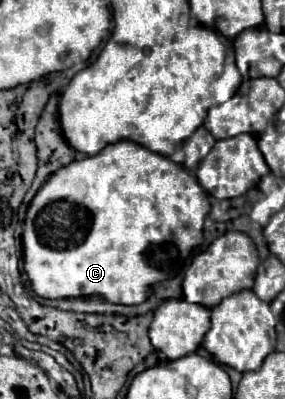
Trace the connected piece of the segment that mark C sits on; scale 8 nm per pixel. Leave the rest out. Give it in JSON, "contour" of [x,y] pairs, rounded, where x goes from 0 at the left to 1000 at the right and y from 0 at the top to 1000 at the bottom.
{"contour":[[[421,351],[421,356],[400,356],[400,361],[372,366],[358,381],[344,381],[330,391],[302,391],[288,401],[246,406],[246,416],[218,416],[218,426],[204,426],[204,436],[182,436],[147,461],[147,476],[133,476],[133,486],[119,491],[119,506],[105,506],[98,531],[91,531],[91,551],[84,551],[84,581],[77,581],[84,677],[105,697],[112,727],[147,747],[351,742],[386,762],[477,767],[477,762],[498,762],[519,747],[519,737],[526,737],[526,727],[547,707],[596,702],[653,672],[653,652],[667,652],[674,627],[716,607],[709,566],[716,566],[716,546],[723,546],[730,531],[737,531],[737,501],[730,501],[730,486],[716,481],[716,471],[702,466],[688,441],[660,436],[632,411],[604,406],[596,396],[582,396],[568,386],[526,381],[526,376],[512,376],[505,366],[491,366],[463,351]]]}

